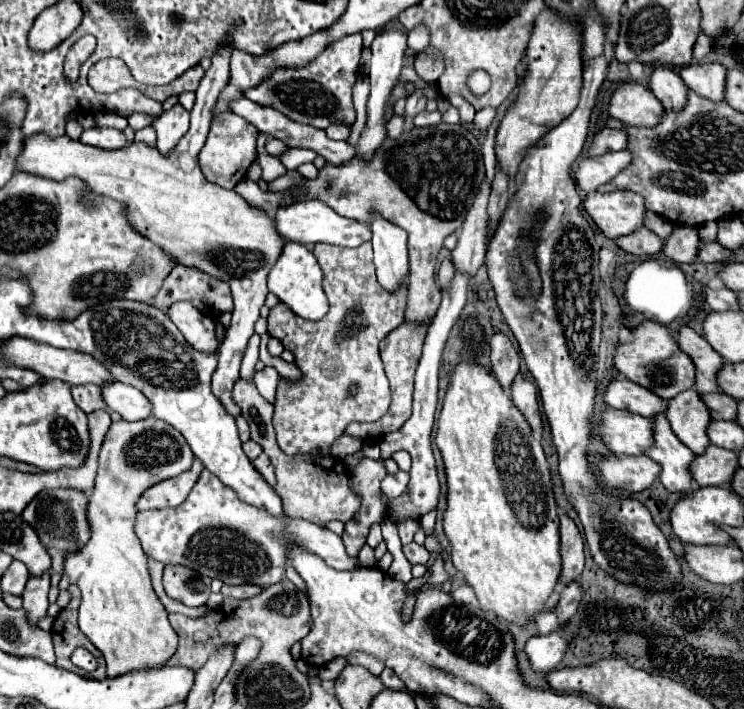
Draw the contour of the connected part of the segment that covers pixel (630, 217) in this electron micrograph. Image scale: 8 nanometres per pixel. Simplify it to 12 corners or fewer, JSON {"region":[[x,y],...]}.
{"region":[[590,192],[582,206],[610,240],[642,228],[636,192]]}

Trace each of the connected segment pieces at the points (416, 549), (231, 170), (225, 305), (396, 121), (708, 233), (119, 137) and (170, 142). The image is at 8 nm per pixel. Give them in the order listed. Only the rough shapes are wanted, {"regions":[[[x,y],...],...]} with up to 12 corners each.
{"regions":[[[416,542],[402,546],[412,564],[428,564],[430,552]],[[234,112],[214,116],[198,154],[206,180],[234,188],[260,132]],[[174,266],[154,306],[190,300],[218,318],[234,306],[228,282]],[[392,116],[388,122],[388,138],[404,132],[404,118]],[[718,222],[700,226],[702,242],[716,242]],[[114,128],[84,130],[80,142],[116,150],[128,146]],[[180,104],[152,122],[162,154],[190,128],[190,112]]]}

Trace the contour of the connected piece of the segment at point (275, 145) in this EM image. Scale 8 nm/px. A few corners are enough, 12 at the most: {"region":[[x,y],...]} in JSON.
{"region":[[270,138],[266,152],[272,156],[282,156],[290,146],[282,140]]}

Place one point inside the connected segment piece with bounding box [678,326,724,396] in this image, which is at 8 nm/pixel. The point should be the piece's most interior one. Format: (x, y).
(708, 363)

